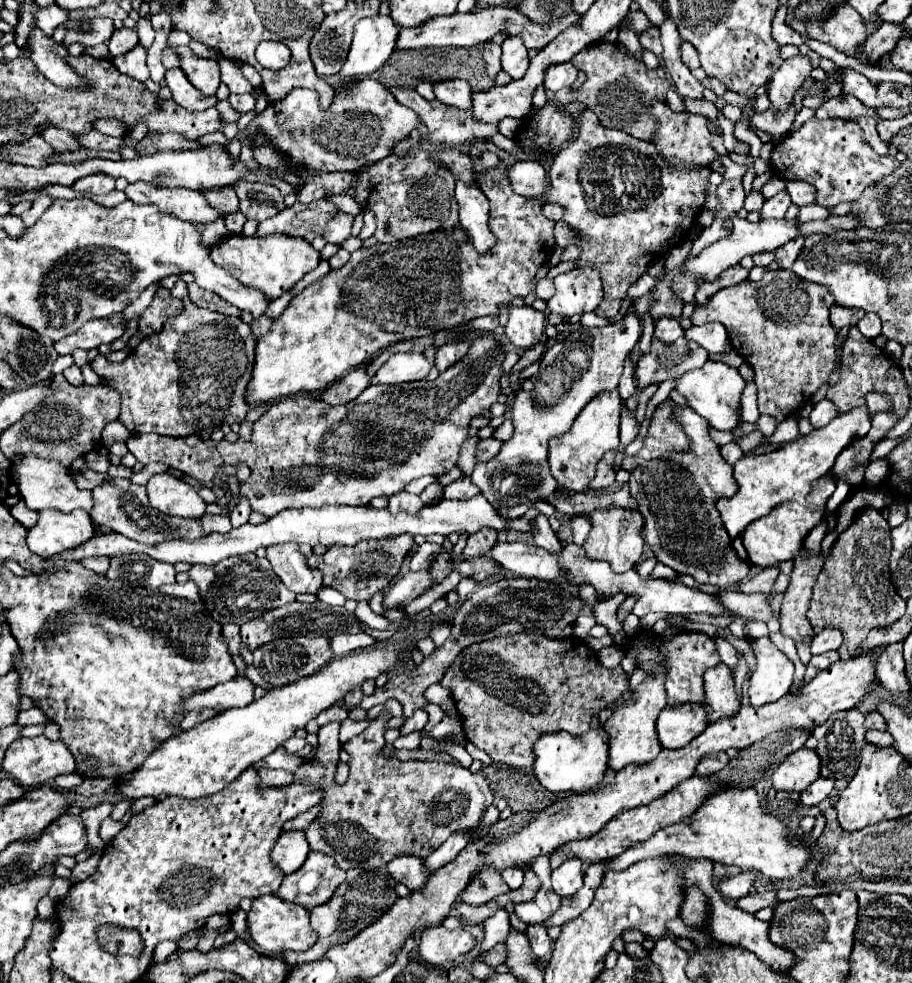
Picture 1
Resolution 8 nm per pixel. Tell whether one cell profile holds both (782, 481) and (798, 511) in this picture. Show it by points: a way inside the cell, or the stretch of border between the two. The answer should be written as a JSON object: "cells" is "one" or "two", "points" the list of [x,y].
{"cells":"two","points":[[758,519],[769,514],[781,503],[795,499],[802,501],[810,493],[811,483],[824,476]]}

